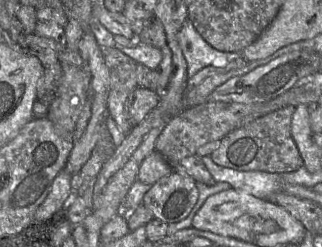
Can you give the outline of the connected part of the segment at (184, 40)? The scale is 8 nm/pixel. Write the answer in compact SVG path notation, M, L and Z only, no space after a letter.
M188 18L180 32L178 42L187 63L187 76L192 78L207 66L226 66L242 56L242 53L223 52L207 43Z

